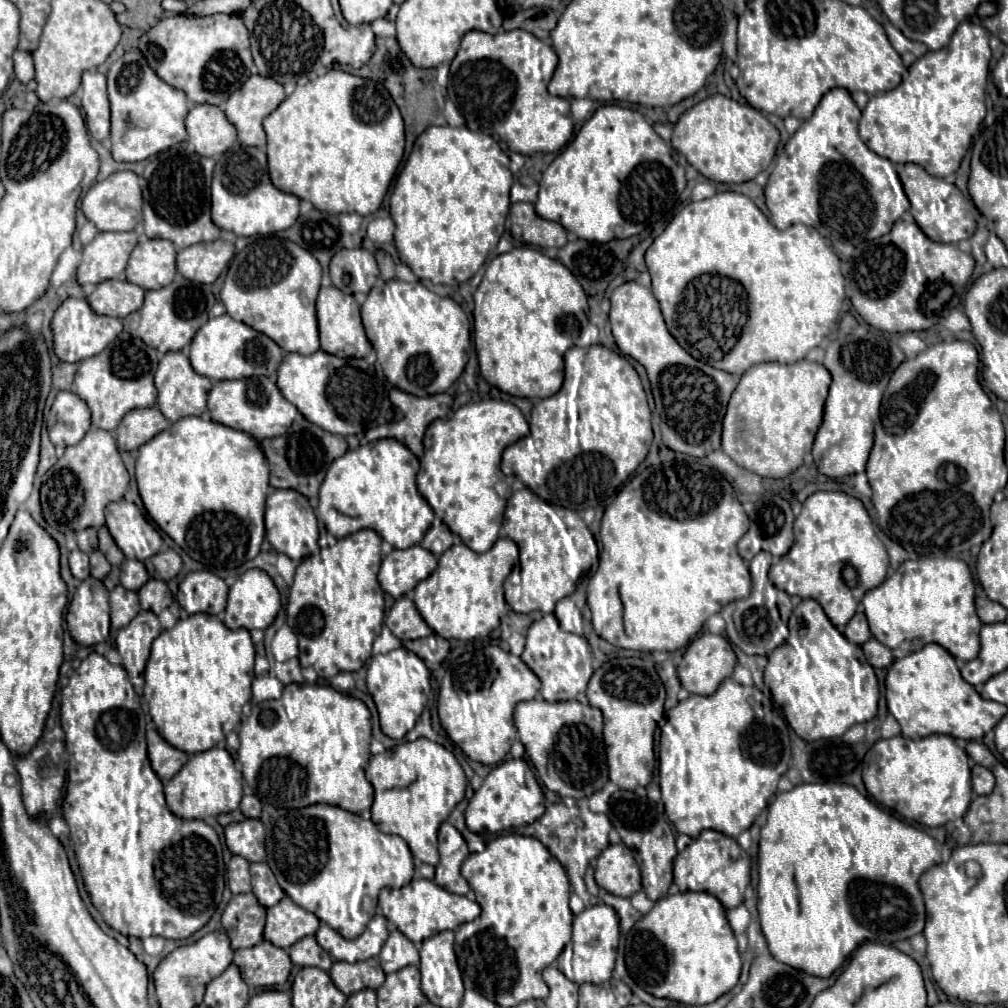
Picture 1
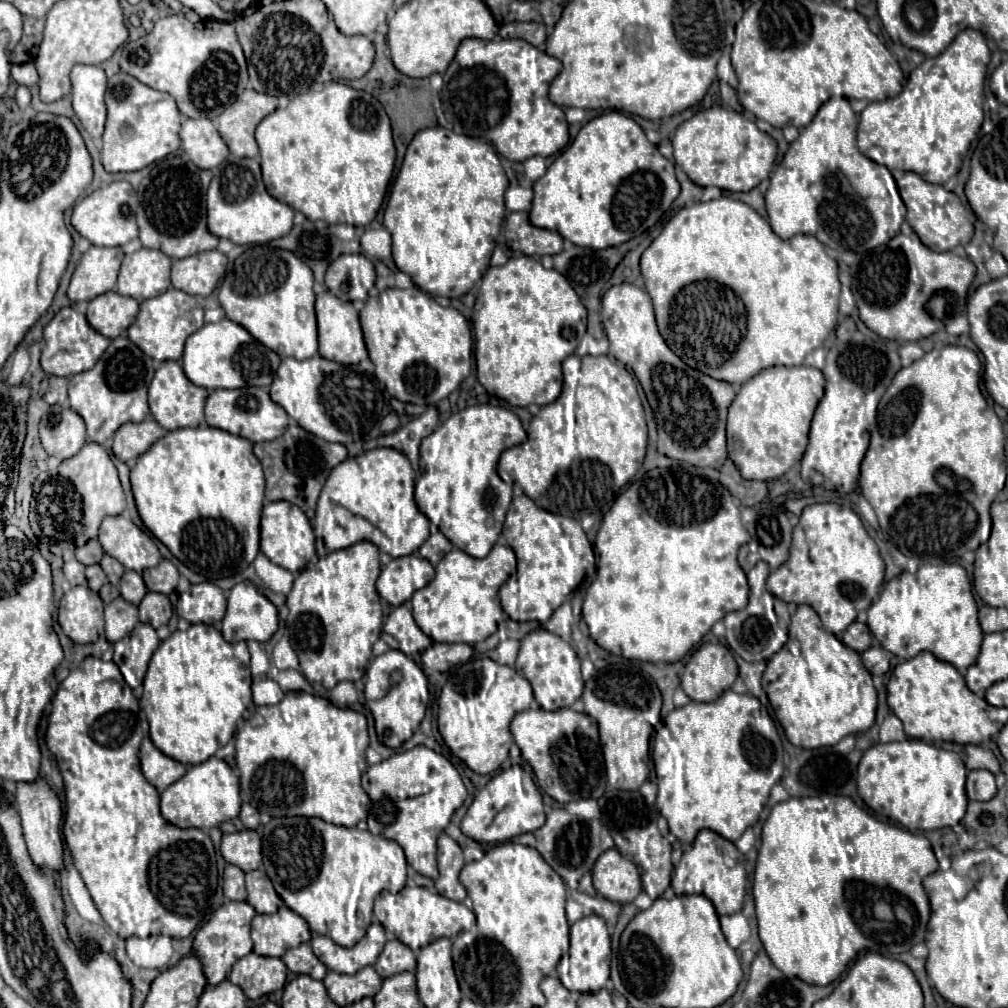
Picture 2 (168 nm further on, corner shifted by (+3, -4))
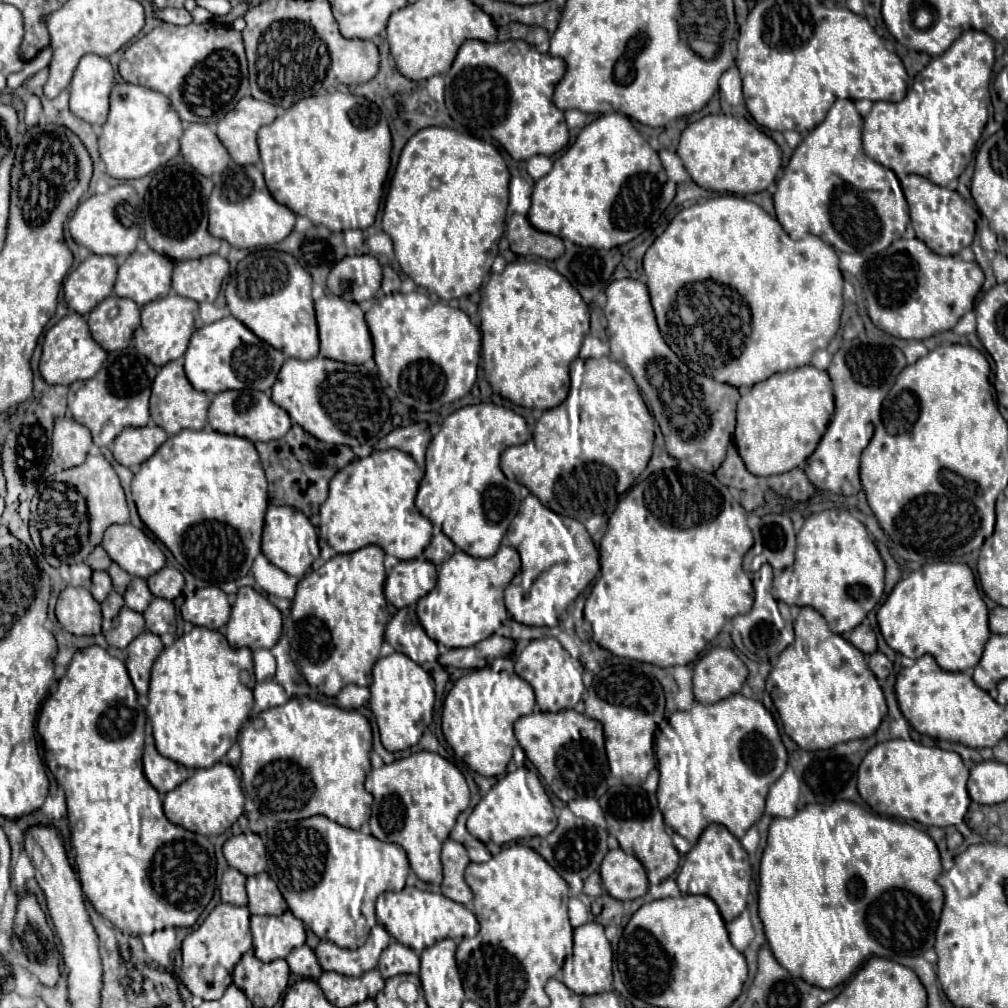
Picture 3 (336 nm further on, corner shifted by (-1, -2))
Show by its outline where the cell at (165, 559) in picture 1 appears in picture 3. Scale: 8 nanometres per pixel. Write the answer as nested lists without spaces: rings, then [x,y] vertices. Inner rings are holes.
[[[166,566],[148,578],[148,588],[158,598],[174,600],[180,596],[180,592],[184,588],[184,576],[176,568]]]

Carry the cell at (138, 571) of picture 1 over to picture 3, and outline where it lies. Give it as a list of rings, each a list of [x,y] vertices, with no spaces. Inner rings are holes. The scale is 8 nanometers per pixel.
[[[132,578],[130,586],[128,586],[126,594],[124,594],[126,606],[128,606],[130,610],[134,610],[134,612],[144,612],[146,606],[150,604],[150,600],[152,600],[152,594],[150,594],[150,590],[148,590],[148,586],[146,586],[146,580],[142,580],[142,578]]]

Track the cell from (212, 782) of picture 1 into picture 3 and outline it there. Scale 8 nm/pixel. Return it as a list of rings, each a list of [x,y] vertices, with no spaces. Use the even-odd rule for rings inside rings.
[[[214,764],[212,768],[196,770],[186,782],[164,796],[164,814],[166,818],[182,826],[190,832],[202,836],[218,836],[224,834],[242,814],[244,808],[244,794],[240,788],[240,778],[234,774],[232,766],[228,764]]]

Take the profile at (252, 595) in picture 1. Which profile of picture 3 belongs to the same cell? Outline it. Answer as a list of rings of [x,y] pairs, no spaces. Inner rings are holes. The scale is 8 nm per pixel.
[[[244,586],[236,594],[236,602],[232,606],[232,616],[226,624],[226,628],[228,628],[226,638],[228,638],[232,648],[244,648],[244,646],[250,648],[250,650],[272,648],[282,634],[282,614],[266,596],[258,594],[250,586]]]

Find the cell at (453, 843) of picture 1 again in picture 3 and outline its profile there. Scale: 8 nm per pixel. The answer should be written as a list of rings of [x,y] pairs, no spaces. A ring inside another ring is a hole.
[[[448,838],[441,851],[441,863],[444,866],[442,894],[446,894],[446,898],[450,898],[454,902],[470,904],[472,890],[468,888],[468,884],[464,880],[464,870],[470,864],[466,848],[460,842],[454,842]]]

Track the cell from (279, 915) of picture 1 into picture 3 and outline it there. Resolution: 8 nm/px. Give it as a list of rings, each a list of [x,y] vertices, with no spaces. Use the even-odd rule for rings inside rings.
[[[286,910],[282,916],[250,916],[250,930],[254,938],[254,956],[262,962],[286,958],[292,948],[302,946],[306,940],[304,924],[298,918],[294,918],[290,910]]]

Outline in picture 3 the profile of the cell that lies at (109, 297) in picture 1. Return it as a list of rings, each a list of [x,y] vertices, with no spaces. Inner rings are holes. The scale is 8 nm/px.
[[[110,296],[100,302],[88,314],[88,326],[92,338],[106,350],[124,350],[130,344],[134,330],[140,326],[140,310],[134,300]],[[118,306],[120,312],[116,318],[108,318],[110,308]]]

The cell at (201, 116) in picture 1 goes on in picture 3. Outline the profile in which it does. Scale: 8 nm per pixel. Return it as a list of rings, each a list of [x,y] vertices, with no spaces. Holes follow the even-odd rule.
[[[188,124],[180,138],[180,148],[184,160],[208,178],[226,170],[230,162],[228,150],[208,124]]]

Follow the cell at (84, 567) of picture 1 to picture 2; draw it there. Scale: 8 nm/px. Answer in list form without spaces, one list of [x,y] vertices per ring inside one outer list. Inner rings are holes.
[[[68,560],[64,562],[64,576],[68,578],[68,582],[72,586],[80,586],[86,584],[86,576],[84,576],[84,564],[80,564],[78,560]]]

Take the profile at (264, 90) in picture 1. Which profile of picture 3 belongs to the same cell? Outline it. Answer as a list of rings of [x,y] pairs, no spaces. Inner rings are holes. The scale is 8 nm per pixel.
[[[248,96],[242,98],[238,106],[218,122],[216,132],[236,164],[256,166],[260,162],[256,132],[262,126],[274,122],[274,118],[276,118],[276,106]]]

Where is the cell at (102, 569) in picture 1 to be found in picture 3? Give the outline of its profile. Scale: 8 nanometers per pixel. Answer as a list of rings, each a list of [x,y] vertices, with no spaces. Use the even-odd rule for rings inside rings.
[[[94,572],[92,574],[90,592],[94,594],[94,600],[98,600],[98,602],[106,600],[106,596],[112,592],[112,580],[110,580],[108,572]]]

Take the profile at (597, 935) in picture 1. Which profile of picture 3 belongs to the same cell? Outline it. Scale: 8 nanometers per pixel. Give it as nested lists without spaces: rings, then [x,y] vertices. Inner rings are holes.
[[[588,922],[573,931],[573,953],[563,964],[563,983],[579,995],[600,994],[602,990],[612,990],[613,952],[610,942],[604,936],[604,926],[598,922]]]

